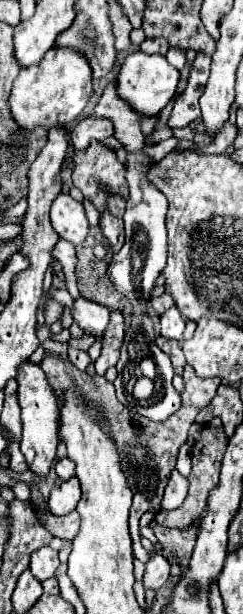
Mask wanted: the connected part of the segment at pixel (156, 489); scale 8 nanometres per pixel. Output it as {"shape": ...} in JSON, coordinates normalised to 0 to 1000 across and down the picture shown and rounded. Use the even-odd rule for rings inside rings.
{"shape":[[[189,577],[165,593],[173,593],[173,603],[198,612],[198,622],[214,625],[214,632],[230,638],[239,655],[255,655],[255,638],[263,635],[305,632],[354,651],[403,658],[436,671],[436,681],[453,684],[453,691],[477,694],[477,704],[486,704],[494,723],[502,723],[494,746],[502,746],[502,756],[510,756],[510,769],[527,775],[535,792],[551,795],[551,811],[531,840],[531,863],[543,878],[543,893],[551,893],[551,909],[576,912],[576,915],[609,915],[617,912],[617,902],[576,886],[576,863],[568,863],[576,840],[593,834],[609,834],[609,831],[650,834],[667,827],[658,818],[667,818],[667,808],[675,808],[675,795],[691,788],[700,769],[724,759],[733,730],[765,720],[774,697],[790,694],[807,674],[831,664],[848,664],[848,658],[864,658],[864,651],[881,648],[881,638],[889,638],[905,619],[831,616],[831,612],[815,612],[798,606],[798,599],[782,599],[782,593],[765,593],[749,609],[757,635],[741,642],[741,648],[749,648],[741,668],[716,678],[700,678],[700,684],[683,684],[683,687],[626,687],[626,684],[601,684],[601,678],[560,678],[543,668],[527,668],[510,658],[494,658],[477,651],[469,625],[453,625],[428,612],[403,612],[403,609],[370,612],[354,606],[329,606],[288,586],[247,586],[222,577]],[[535,726],[551,726],[551,730],[535,730]]]}

